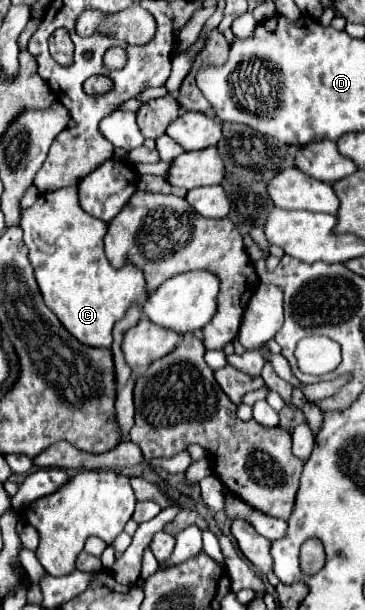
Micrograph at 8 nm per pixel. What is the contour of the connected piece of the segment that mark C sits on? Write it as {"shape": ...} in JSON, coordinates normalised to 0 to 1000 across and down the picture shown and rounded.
{"shape":[[[205,307],[107,320],[90,339],[58,343],[52,372],[68,382],[63,395],[79,405],[79,425],[96,438],[96,457],[123,500],[145,507],[167,533],[211,559],[299,572],[310,562],[310,533],[364,497],[392,500],[408,487],[386,441],[370,434],[342,434],[337,441],[304,438],[282,411],[293,366],[238,352],[216,339]]]}

